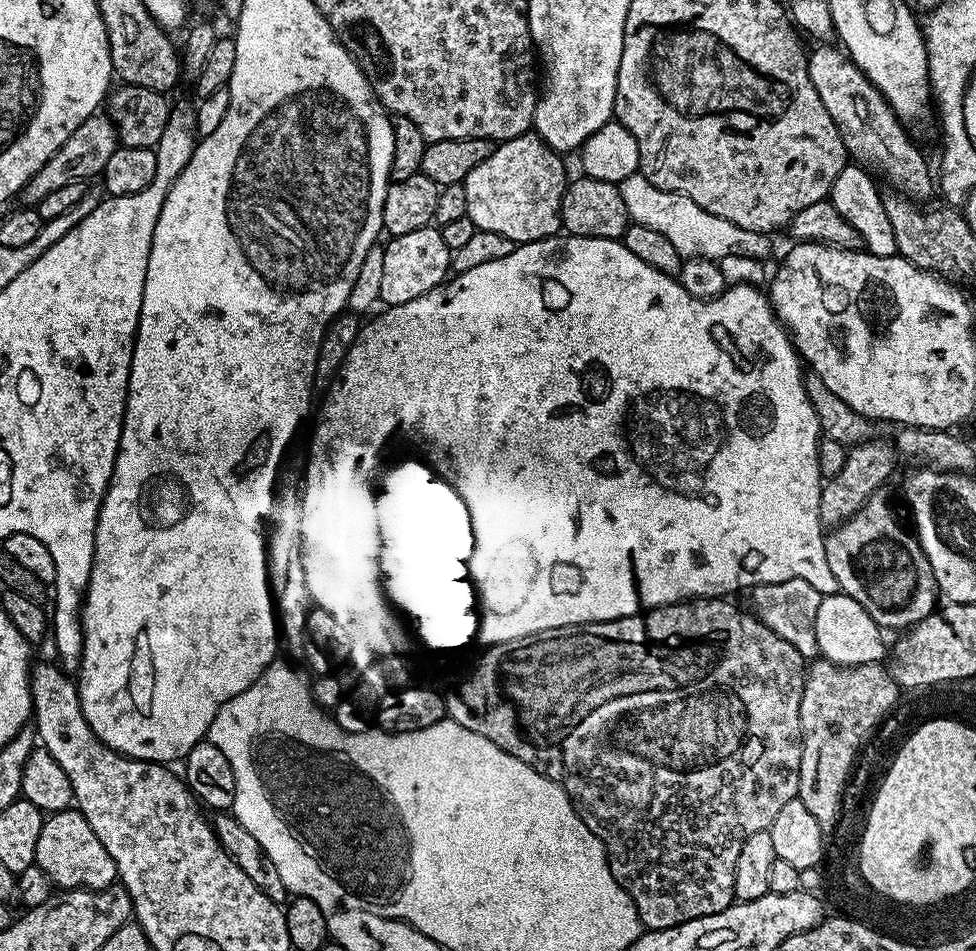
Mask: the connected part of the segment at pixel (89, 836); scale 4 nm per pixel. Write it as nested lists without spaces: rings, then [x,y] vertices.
[[[75,807],[51,813],[45,819],[42,834],[38,834],[35,867],[41,868],[60,890],[88,888],[97,892],[113,887],[118,880],[114,858],[110,858],[106,846],[98,842],[98,834],[90,830],[90,822]]]

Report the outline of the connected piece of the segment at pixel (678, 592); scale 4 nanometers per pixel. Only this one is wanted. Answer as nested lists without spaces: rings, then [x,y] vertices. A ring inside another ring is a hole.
[[[557,234],[557,235],[554,235],[554,236],[548,236],[548,237],[547,237],[547,238],[545,238],[545,239],[544,239],[544,240],[543,240],[543,241],[542,241],[542,240],[531,240],[531,242],[529,242],[529,243],[528,243],[528,244],[522,244],[522,245],[519,245],[519,246],[516,246],[516,247],[513,247],[513,249],[512,249],[512,253],[510,253],[510,255],[508,255],[508,256],[507,256],[507,257],[506,257],[506,258],[498,258],[498,262],[486,262],[486,263],[485,263],[485,264],[483,264],[483,265],[482,265],[482,266],[474,266],[474,270],[466,270],[466,271],[465,271],[465,272],[462,272],[462,273],[459,273],[459,274],[456,274],[456,275],[453,275],[453,276],[452,276],[452,277],[451,277],[451,279],[449,279],[449,280],[448,280],[448,281],[447,281],[447,282],[445,282],[445,283],[442,283],[442,284],[439,284],[439,286],[437,286],[437,287],[436,287],[436,288],[431,288],[431,289],[430,289],[430,291],[428,291],[428,292],[427,292],[427,293],[426,293],[426,294],[422,294],[422,295],[421,295],[421,296],[419,296],[419,297],[418,297],[418,298],[414,298],[414,299],[413,299],[413,300],[411,300],[411,301],[410,301],[410,302],[406,302],[406,303],[405,303],[405,304],[393,304],[393,305],[391,305],[391,306],[388,306],[388,307],[385,307],[385,308],[384,308],[384,309],[383,309],[383,310],[384,310],[384,311],[385,311],[385,312],[384,312],[384,313],[382,313],[382,314],[381,314],[381,316],[376,316],[376,317],[374,317],[374,318],[373,318],[373,320],[372,320],[372,321],[370,321],[370,322],[369,322],[369,324],[368,324],[368,321],[367,321],[367,323],[365,323],[365,324],[364,324],[364,325],[363,325],[363,327],[361,327],[361,330],[360,330],[360,333],[358,333],[358,334],[357,334],[357,336],[356,336],[356,337],[355,337],[355,338],[354,338],[354,342],[353,342],[353,343],[352,343],[352,344],[349,344],[349,345],[348,345],[348,353],[347,353],[347,354],[346,354],[346,358],[345,358],[345,359],[344,359],[344,364],[343,364],[343,365],[342,365],[342,367],[341,367],[341,368],[340,368],[340,370],[339,370],[339,373],[338,373],[338,381],[339,381],[339,380],[340,380],[340,388],[332,388],[332,389],[330,389],[330,390],[329,390],[329,392],[328,392],[328,401],[326,401],[326,402],[325,402],[325,404],[324,404],[324,405],[322,405],[322,406],[321,406],[321,408],[320,408],[320,421],[318,421],[318,422],[317,422],[317,424],[316,424],[316,429],[314,429],[314,430],[313,430],[313,432],[312,432],[312,441],[310,441],[310,442],[309,442],[309,444],[308,444],[308,452],[309,452],[309,456],[308,456],[308,452],[307,452],[307,456],[306,456],[306,463],[305,463],[305,464],[304,464],[304,465],[303,465],[303,468],[302,468],[302,499],[301,499],[301,501],[300,501],[300,538],[299,538],[299,541],[298,541],[298,563],[299,563],[299,565],[300,565],[300,568],[301,568],[301,569],[302,569],[302,571],[304,571],[304,577],[305,577],[305,578],[306,578],[306,586],[307,586],[307,587],[308,587],[308,589],[309,589],[309,590],[310,590],[310,594],[311,594],[311,595],[312,595],[312,603],[313,603],[313,605],[315,605],[315,607],[317,607],[317,608],[325,608],[325,609],[326,609],[326,610],[330,610],[330,612],[331,612],[331,613],[332,613],[332,614],[334,614],[334,615],[335,615],[335,616],[337,616],[337,617],[338,617],[338,619],[340,619],[340,620],[341,620],[341,621],[342,621],[342,622],[343,622],[343,623],[344,623],[344,624],[345,624],[345,625],[346,625],[346,626],[347,626],[347,627],[348,627],[348,628],[349,628],[349,629],[351,629],[351,631],[352,631],[352,632],[353,632],[353,633],[354,633],[354,636],[355,636],[355,639],[356,639],[356,640],[357,640],[357,641],[358,641],[358,644],[359,644],[359,647],[360,647],[360,644],[361,644],[361,646],[362,646],[362,647],[364,647],[364,648],[365,648],[365,650],[366,650],[366,651],[368,651],[368,652],[372,652],[372,653],[371,653],[371,655],[372,655],[372,656],[373,656],[373,657],[378,657],[378,656],[389,656],[389,655],[390,655],[390,654],[394,654],[394,653],[395,653],[395,652],[398,652],[398,653],[401,653],[401,654],[404,654],[404,653],[407,653],[407,652],[408,652],[408,651],[409,651],[409,649],[408,649],[408,647],[410,647],[410,646],[411,646],[411,644],[412,644],[412,643],[414,643],[414,642],[415,642],[415,640],[417,640],[417,642],[418,642],[418,643],[420,643],[420,644],[421,644],[421,646],[422,646],[422,647],[424,647],[424,648],[429,648],[429,650],[430,650],[430,651],[431,651],[431,652],[430,652],[430,653],[432,653],[432,654],[437,654],[437,653],[449,653],[449,652],[455,652],[455,651],[457,651],[457,650],[464,650],[464,649],[462,649],[462,648],[464,648],[464,647],[466,647],[466,646],[467,646],[467,644],[468,644],[468,643],[470,643],[470,642],[471,642],[471,640],[472,640],[472,639],[474,639],[474,638],[475,638],[475,636],[476,636],[476,640],[477,640],[477,642],[478,642],[478,643],[480,643],[480,644],[484,644],[484,645],[483,645],[483,646],[491,646],[491,645],[494,645],[494,644],[500,644],[500,643],[502,643],[502,642],[503,642],[503,640],[517,640],[517,639],[518,639],[518,638],[522,638],[522,637],[523,637],[523,636],[532,636],[532,635],[534,635],[534,633],[536,633],[536,632],[549,632],[549,631],[550,631],[550,630],[551,630],[551,629],[552,629],[552,628],[569,628],[569,626],[571,626],[571,625],[572,625],[572,624],[594,624],[594,623],[597,623],[597,622],[599,622],[599,621],[601,621],[601,620],[620,620],[620,619],[622,619],[622,618],[623,618],[623,616],[635,616],[635,615],[637,615],[637,614],[640,614],[640,613],[643,613],[643,612],[644,612],[644,611],[645,611],[645,610],[647,610],[647,609],[650,609],[650,608],[663,608],[663,607],[664,607],[664,605],[666,605],[666,604],[678,604],[678,603],[681,603],[681,602],[683,602],[683,601],[686,601],[686,600],[694,600],[694,599],[697,599],[697,598],[724,598],[724,597],[727,597],[727,596],[728,596],[728,595],[729,595],[729,594],[732,594],[732,593],[728,593],[728,592],[736,592],[736,591],[738,591],[738,590],[739,590],[739,588],[745,588],[745,590],[751,590],[751,589],[753,589],[753,588],[755,588],[755,587],[756,587],[756,585],[758,585],[758,584],[777,584],[777,583],[778,583],[778,582],[786,582],[786,581],[787,581],[787,580],[808,580],[808,581],[809,581],[809,582],[810,582],[810,586],[814,586],[814,590],[818,590],[818,591],[819,591],[819,592],[820,592],[820,593],[821,593],[821,594],[832,594],[832,593],[835,593],[835,592],[836,592],[836,591],[837,591],[837,587],[836,587],[836,579],[835,579],[835,578],[834,578],[834,570],[830,570],[830,562],[826,562],[826,550],[825,550],[825,549],[824,549],[824,542],[825,542],[825,539],[826,539],[826,536],[825,536],[825,533],[824,533],[824,532],[823,532],[823,531],[822,531],[822,525],[821,525],[821,523],[820,523],[820,518],[819,518],[819,500],[820,500],[820,490],[821,490],[821,487],[822,487],[822,477],[821,477],[821,478],[820,478],[820,448],[819,448],[819,446],[818,446],[818,445],[816,445],[816,443],[818,443],[818,442],[819,442],[819,440],[822,440],[822,425],[821,425],[821,422],[820,422],[820,419],[819,419],[819,418],[818,418],[818,414],[817,414],[817,413],[816,413],[816,411],[815,411],[815,410],[814,410],[814,406],[813,406],[813,405],[812,405],[812,403],[811,403],[811,402],[810,402],[810,398],[809,398],[809,397],[808,397],[808,391],[807,391],[807,390],[805,390],[805,388],[804,388],[804,382],[805,382],[805,377],[804,377],[804,376],[803,376],[803,375],[801,375],[801,376],[800,376],[800,368],[801,368],[801,369],[802,369],[802,360],[801,360],[801,357],[800,357],[800,356],[799,356],[799,355],[798,355],[798,353],[797,353],[797,351],[796,351],[796,349],[795,349],[795,347],[794,347],[794,344],[793,344],[793,341],[792,341],[792,340],[791,340],[791,339],[790,339],[790,336],[789,336],[789,333],[788,333],[788,332],[787,332],[787,331],[785,331],[785,329],[784,329],[784,328],[783,328],[783,327],[781,327],[781,325],[780,325],[780,324],[779,324],[779,323],[778,323],[778,321],[777,321],[777,319],[776,319],[776,314],[775,314],[775,312],[773,312],[773,311],[772,311],[772,306],[771,306],[771,303],[770,303],[770,300],[769,300],[769,297],[768,297],[768,296],[767,296],[767,295],[765,295],[765,293],[764,293],[764,296],[763,296],[763,294],[762,294],[762,293],[760,293],[760,292],[759,292],[759,291],[761,291],[761,289],[760,289],[760,288],[759,288],[759,287],[756,287],[756,286],[751,286],[751,285],[748,285],[748,284],[739,284],[739,285],[737,285],[737,286],[732,286],[732,287],[729,287],[729,288],[728,288],[728,289],[727,289],[727,290],[725,290],[725,291],[723,291],[723,292],[721,292],[721,293],[720,293],[720,295],[719,295],[719,296],[717,296],[717,297],[715,297],[715,298],[701,298],[701,297],[698,297],[698,296],[691,296],[691,295],[690,295],[690,293],[688,293],[688,292],[687,292],[687,291],[686,291],[686,289],[685,289],[685,288],[684,288],[684,285],[683,285],[683,284],[681,284],[681,283],[680,283],[680,281],[679,281],[679,279],[676,279],[676,278],[673,278],[673,277],[672,277],[672,276],[671,276],[671,275],[669,275],[669,273],[666,273],[666,272],[660,272],[660,271],[658,271],[658,270],[657,270],[657,268],[655,268],[655,267],[654,267],[654,266],[650,266],[650,265],[649,265],[649,264],[647,264],[647,263],[646,263],[646,262],[642,262],[642,258],[634,258],[634,254],[630,254],[630,250],[626,250],[626,246],[625,246],[625,245],[624,245],[624,244],[623,244],[623,242],[621,242],[621,241],[620,241],[620,240],[607,240],[607,239],[606,239],[606,238],[598,238],[598,237],[597,237],[597,236],[570,236],[570,235],[567,235],[567,234]]]

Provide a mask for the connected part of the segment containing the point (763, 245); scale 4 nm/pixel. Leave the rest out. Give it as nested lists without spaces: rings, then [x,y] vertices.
[[[642,175],[626,178],[620,181],[619,186],[629,217],[650,226],[650,230],[658,230],[658,234],[666,234],[682,258],[719,262],[727,255],[742,255],[759,261],[768,252],[769,237],[765,233],[734,226],[734,222],[726,222],[726,218],[718,218],[702,210],[702,206],[688,196],[658,190]]]

